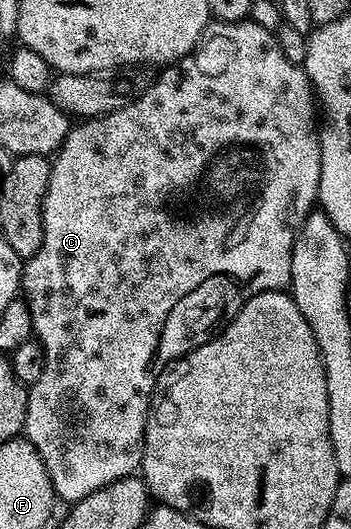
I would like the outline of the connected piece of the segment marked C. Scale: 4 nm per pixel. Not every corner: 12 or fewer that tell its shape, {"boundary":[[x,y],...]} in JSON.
{"boundary":[[210,20],[52,158],[23,436],[140,470],[157,375],[292,279],[321,166]]}

